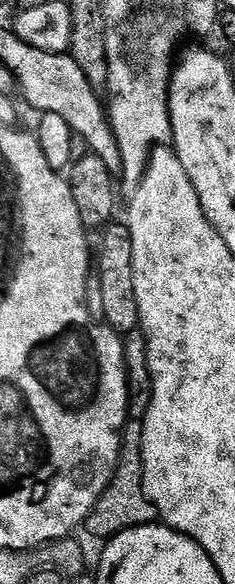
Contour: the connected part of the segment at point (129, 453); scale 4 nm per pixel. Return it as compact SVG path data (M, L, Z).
M130 420L126 423L125 430L122 431L122 450L120 451L120 460L118 467L114 473L114 477L110 479L110 483L106 485L106 491L100 496L100 500L94 506L94 513L86 517L84 530L87 530L94 538L102 538L101 540L109 540L115 538L120 532L131 530L137 526L148 526L159 521L158 510L150 502L150 497L144 492L144 468L142 467L142 424L138 420Z

